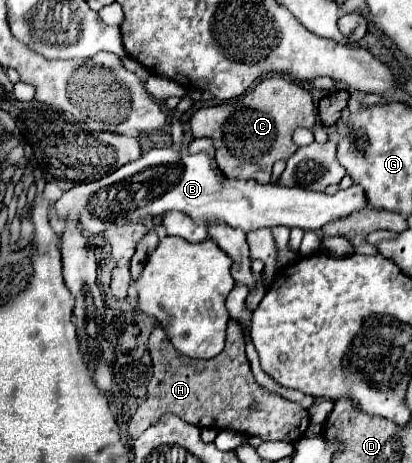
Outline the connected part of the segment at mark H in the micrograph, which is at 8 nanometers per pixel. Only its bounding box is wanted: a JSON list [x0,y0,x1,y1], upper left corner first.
[128,319,310,443]

